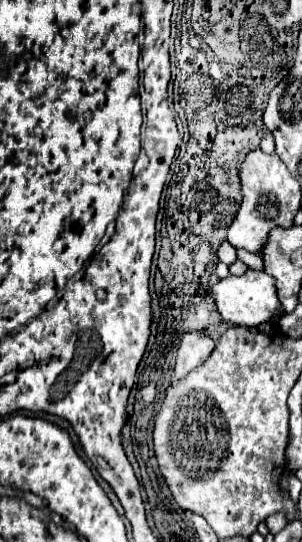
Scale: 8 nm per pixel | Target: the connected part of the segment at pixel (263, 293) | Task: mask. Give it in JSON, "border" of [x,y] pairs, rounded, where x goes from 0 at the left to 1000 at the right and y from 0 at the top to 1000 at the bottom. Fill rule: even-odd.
{"border":[[[815,498],[801,509],[755,509],[742,517],[722,517],[702,528],[702,546],[709,546],[709,561],[722,579],[775,598],[775,601],[801,601],[801,605],[834,605],[854,601],[868,594],[887,594],[901,587],[907,576],[927,576],[927,557],[914,550],[914,531],[907,531],[907,513],[854,502],[854,498]]]}

